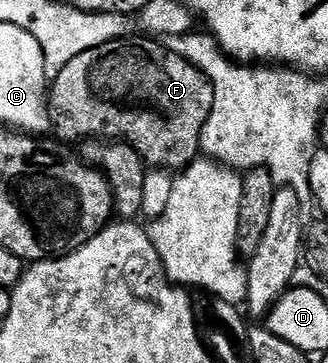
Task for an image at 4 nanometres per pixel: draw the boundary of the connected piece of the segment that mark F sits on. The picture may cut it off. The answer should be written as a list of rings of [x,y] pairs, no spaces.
[[[126,37],[116,39],[110,43],[99,45],[95,49],[87,49],[87,53],[79,53],[79,57],[75,57],[75,61],[67,61],[67,65],[63,65],[63,73],[59,73],[59,77],[55,77],[47,91],[49,126],[52,134],[58,140],[64,141],[69,145],[73,145],[73,142],[76,144],[78,141],[124,141],[130,147],[134,147],[142,159],[146,161],[158,159],[161,162],[158,164],[163,165],[165,171],[177,173],[198,158],[201,151],[203,125],[207,125],[207,117],[213,108],[213,86],[210,85],[209,78],[202,71],[195,69],[195,65],[191,65],[183,57],[179,57],[179,53],[171,53],[171,49],[167,49],[164,42],[158,41],[153,37],[140,38]]]

